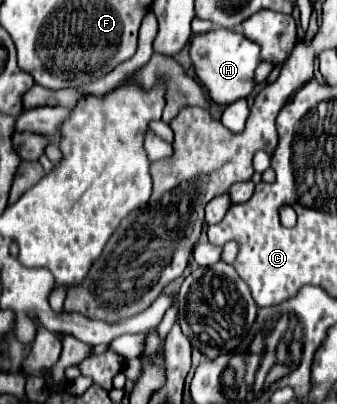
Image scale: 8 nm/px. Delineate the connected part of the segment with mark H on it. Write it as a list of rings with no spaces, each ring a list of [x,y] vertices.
[[[215,27],[213,31],[193,37],[189,55],[199,81],[207,87],[209,97],[219,105],[229,105],[241,97],[249,97],[253,91],[253,73],[259,65],[259,45],[249,41],[243,33]]]

